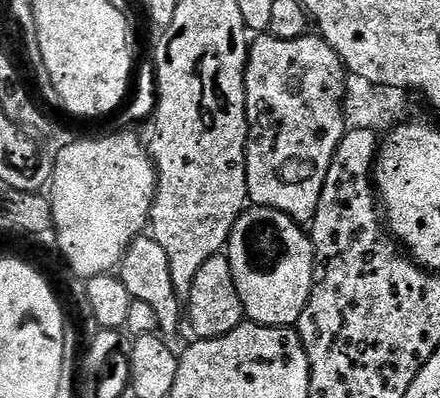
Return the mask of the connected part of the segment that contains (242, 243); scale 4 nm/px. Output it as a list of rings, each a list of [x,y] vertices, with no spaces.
[[[251,206],[244,210],[237,224],[233,224],[233,232],[227,241],[225,253],[229,268],[233,268],[233,280],[241,296],[244,315],[259,326],[294,327],[301,312],[305,312],[305,304],[309,300],[313,284],[315,253],[310,233],[285,212],[268,206]]]

